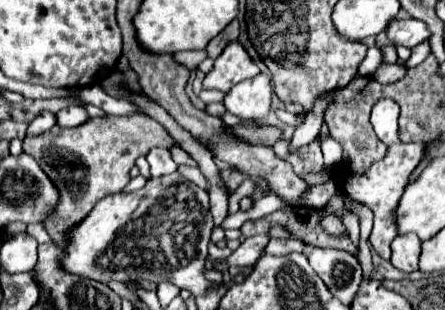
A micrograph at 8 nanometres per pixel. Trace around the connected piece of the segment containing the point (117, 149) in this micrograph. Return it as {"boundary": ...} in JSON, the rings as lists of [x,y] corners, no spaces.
{"boundary":[[[145,114],[89,118],[77,128],[51,128],[41,136],[31,138],[31,144],[23,144],[23,152],[39,162],[61,194],[55,212],[45,220],[45,230],[53,242],[61,244],[59,240],[65,238],[65,230],[89,214],[91,206],[101,198],[121,192],[129,182],[129,170],[139,156],[145,156],[153,146],[169,148],[171,144],[175,144],[175,140],[167,130]]]}

